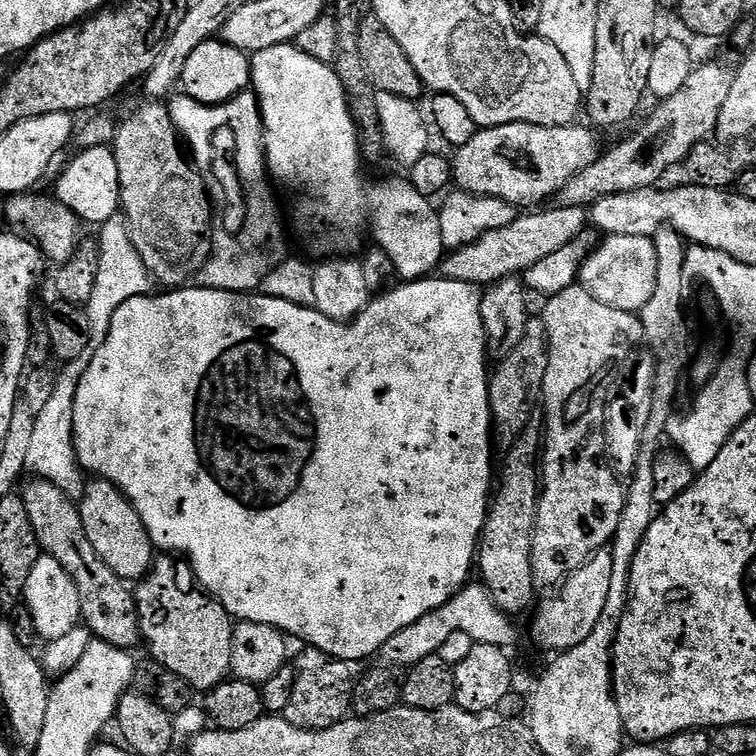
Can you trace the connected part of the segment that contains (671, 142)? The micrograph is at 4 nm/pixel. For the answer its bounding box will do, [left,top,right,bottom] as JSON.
[555,63,733,208]

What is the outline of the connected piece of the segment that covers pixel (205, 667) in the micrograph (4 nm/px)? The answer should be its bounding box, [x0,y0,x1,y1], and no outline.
[135,554,233,694]

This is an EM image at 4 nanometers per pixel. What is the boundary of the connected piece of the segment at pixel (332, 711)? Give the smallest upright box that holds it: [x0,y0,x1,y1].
[282,646,354,730]

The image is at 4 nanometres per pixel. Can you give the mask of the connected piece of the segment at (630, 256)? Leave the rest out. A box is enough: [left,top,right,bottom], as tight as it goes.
[579,236,658,313]

